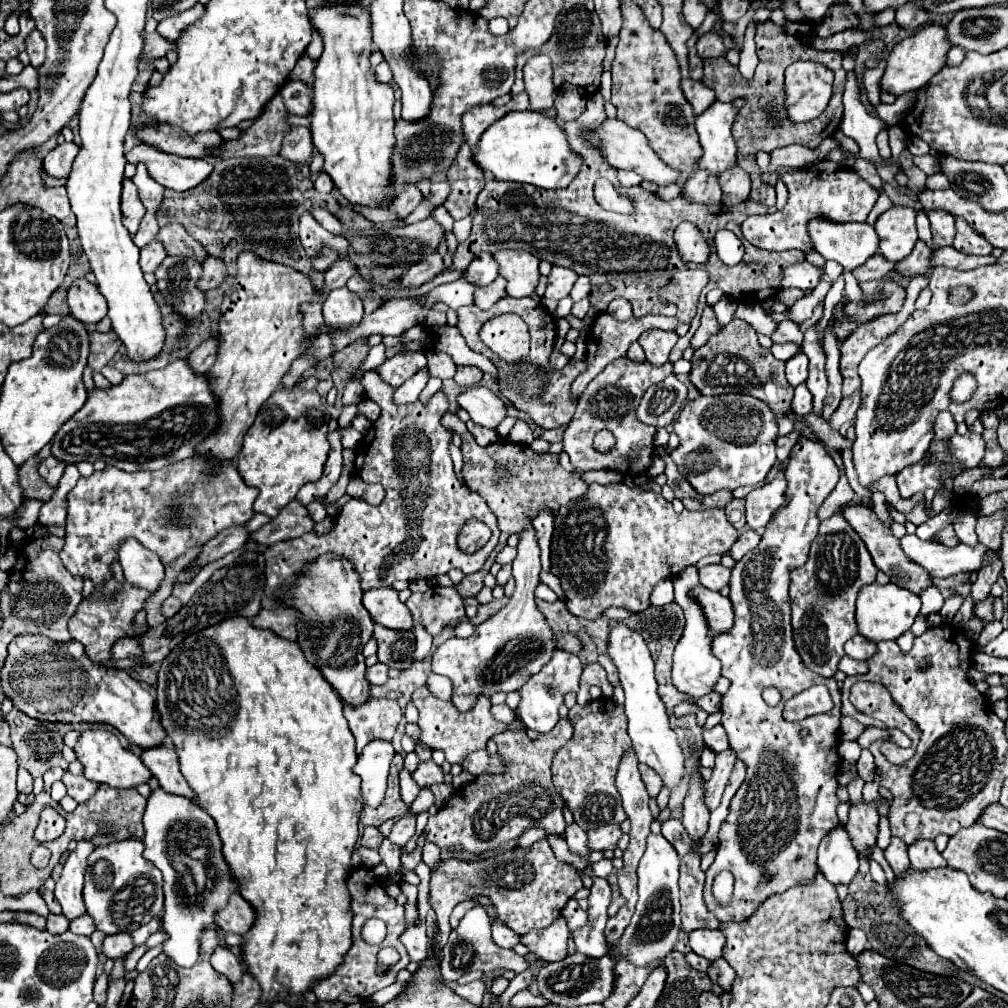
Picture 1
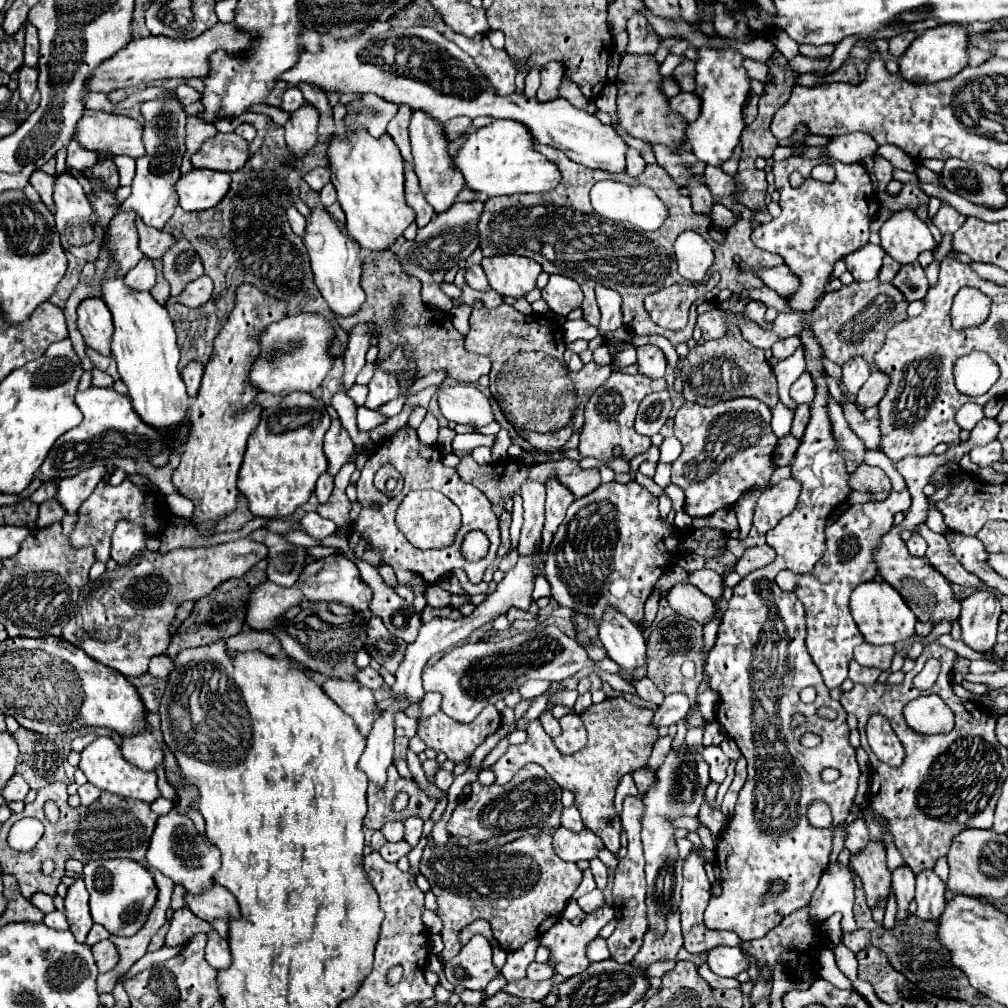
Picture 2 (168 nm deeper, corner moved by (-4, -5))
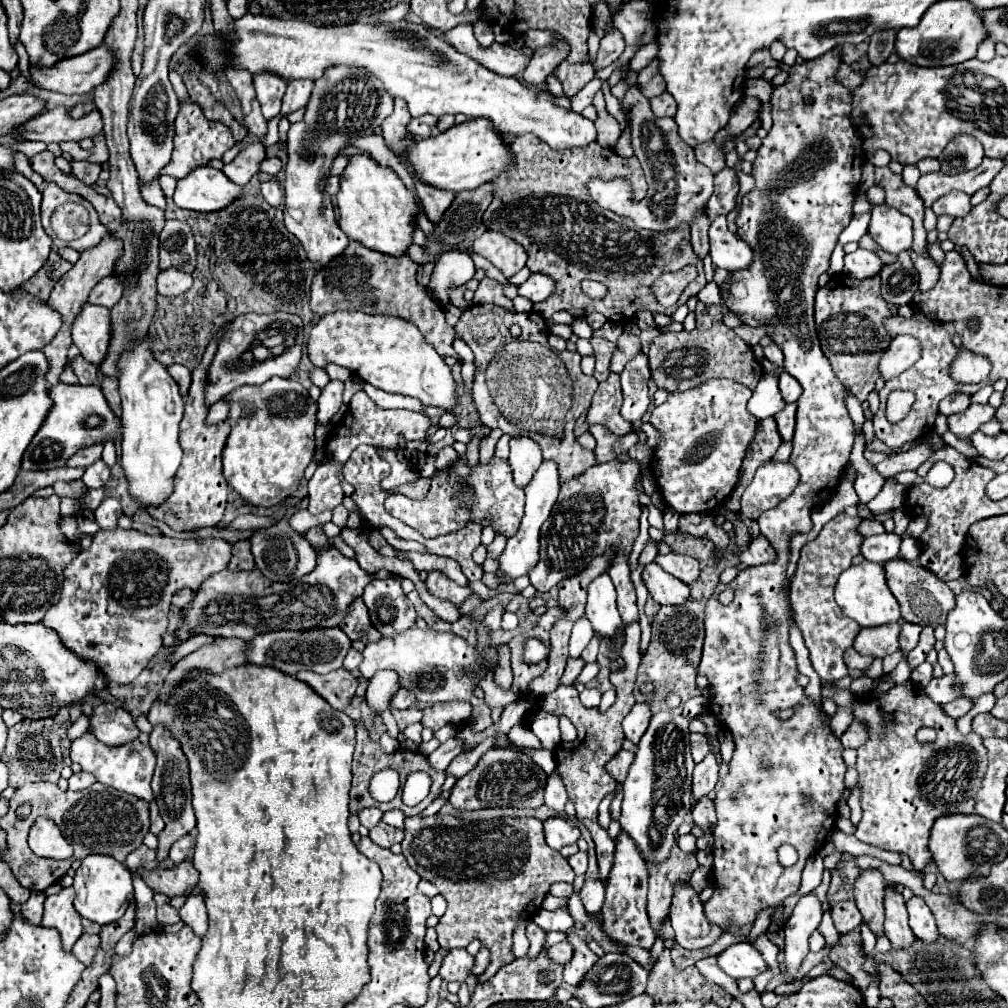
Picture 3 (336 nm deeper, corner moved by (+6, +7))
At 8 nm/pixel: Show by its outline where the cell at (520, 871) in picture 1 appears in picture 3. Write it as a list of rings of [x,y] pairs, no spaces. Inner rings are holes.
[[[452,815],[406,817],[404,831],[406,837],[402,841],[402,853],[408,859],[410,867],[422,879],[428,879],[448,901],[448,909],[436,925],[440,947],[466,947],[472,939],[480,939],[482,945],[490,949],[492,961],[478,977],[480,983],[488,981],[502,965],[514,961],[510,953],[512,933],[518,923],[532,919],[540,911],[552,883],[574,881],[574,871],[568,859],[546,845],[542,821],[536,817],[502,817],[490,821],[464,821]]]

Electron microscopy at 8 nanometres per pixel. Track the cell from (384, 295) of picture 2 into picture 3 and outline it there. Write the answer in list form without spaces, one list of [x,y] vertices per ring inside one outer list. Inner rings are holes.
[[[350,241],[342,257],[336,257],[334,263],[330,263],[326,269],[318,271],[312,283],[312,299],[310,309],[316,315],[326,315],[334,311],[362,311],[368,315],[392,315],[410,321],[420,329],[420,333],[426,337],[426,341],[434,347],[434,351],[440,357],[454,357],[458,363],[462,359],[452,349],[454,339],[454,327],[446,323],[444,309],[438,305],[426,287],[422,287],[416,281],[418,263],[412,261],[408,255],[390,257],[378,251],[370,251],[364,245],[358,245],[356,241]]]

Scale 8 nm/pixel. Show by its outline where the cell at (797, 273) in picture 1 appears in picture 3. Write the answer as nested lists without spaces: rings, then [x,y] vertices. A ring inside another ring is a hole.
[[[716,217],[710,225],[710,255],[716,267],[738,271],[754,263],[754,251],[746,241],[728,231],[726,217]]]

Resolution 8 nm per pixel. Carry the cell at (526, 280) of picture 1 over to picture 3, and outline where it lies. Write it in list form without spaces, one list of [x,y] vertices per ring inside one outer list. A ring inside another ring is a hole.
[[[486,231],[472,243],[474,253],[486,257],[494,267],[498,267],[506,277],[516,275],[522,267],[526,267],[526,251],[516,241],[510,241],[502,233]]]

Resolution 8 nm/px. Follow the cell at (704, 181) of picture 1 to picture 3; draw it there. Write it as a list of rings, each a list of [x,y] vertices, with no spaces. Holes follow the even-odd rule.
[[[708,141],[706,145],[698,145],[696,151],[696,159],[706,165],[712,173],[718,173],[724,169],[724,157],[722,157],[722,147],[716,145],[714,141]]]

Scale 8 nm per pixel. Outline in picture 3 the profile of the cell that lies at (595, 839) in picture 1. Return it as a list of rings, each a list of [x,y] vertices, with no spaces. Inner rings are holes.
[[[550,817],[544,821],[544,835],[552,849],[562,849],[580,839],[580,829],[568,817]]]

